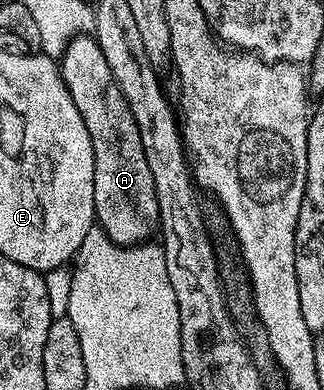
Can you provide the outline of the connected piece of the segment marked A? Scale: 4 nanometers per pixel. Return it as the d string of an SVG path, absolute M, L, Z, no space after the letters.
M81 35L73 37L71 43L59 54L58 64L66 91L70 91L70 99L74 99L74 107L78 107L78 115L82 115L82 123L86 123L86 131L90 131L90 139L94 143L96 225L103 228L106 236L116 245L130 246L147 242L153 236L151 233L157 232L160 224L154 178L150 175L150 166L146 164L146 151L142 151L142 135L138 135L138 123L134 123L134 115L122 91L118 83L114 83L114 75L110 75L106 55L102 55L102 47L98 47L95 36Z

